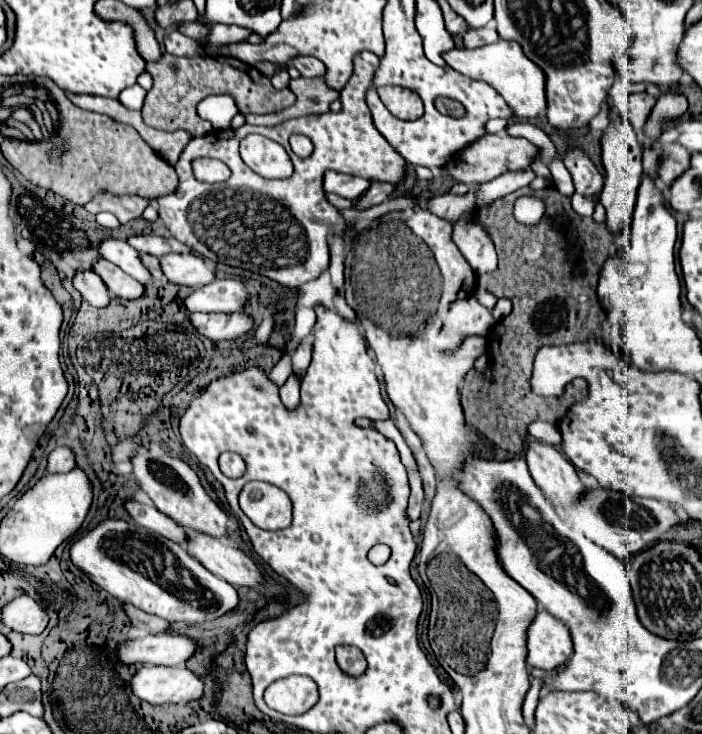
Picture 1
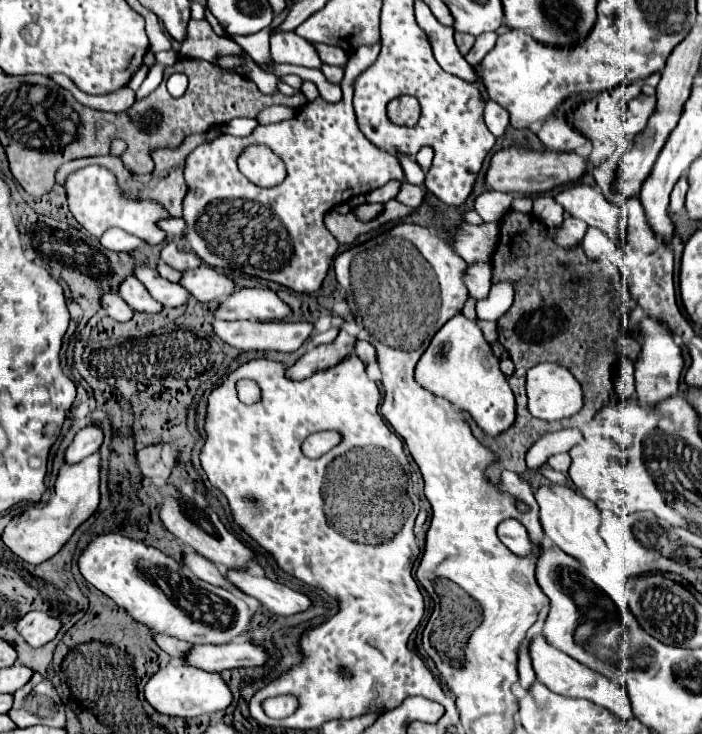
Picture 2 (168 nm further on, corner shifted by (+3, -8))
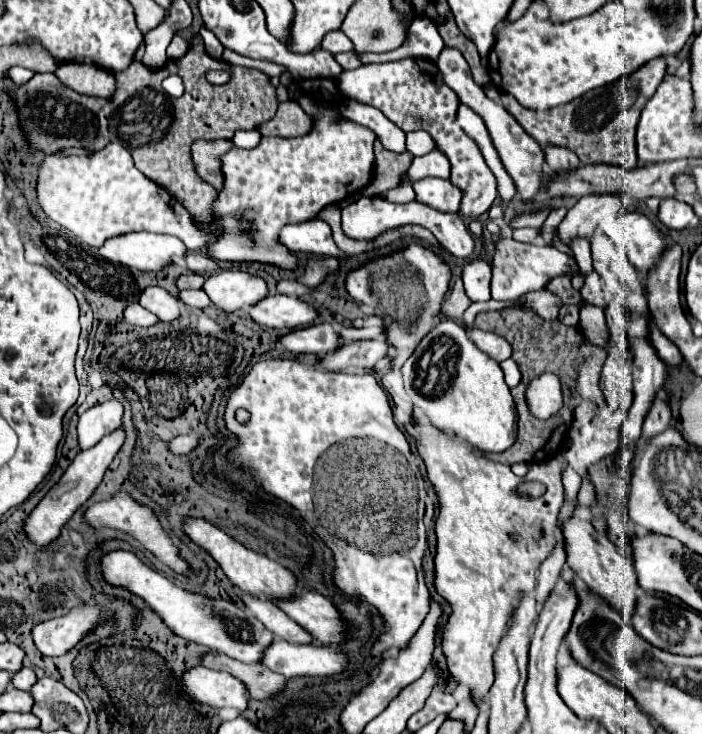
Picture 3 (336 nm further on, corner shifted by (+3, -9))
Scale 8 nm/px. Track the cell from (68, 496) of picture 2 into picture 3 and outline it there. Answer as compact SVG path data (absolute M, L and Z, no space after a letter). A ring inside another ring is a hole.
M118 427L118 429L114 429L112 433L104 435L94 447L90 447L90 449L86 449L86 451L82 451L82 453L76 455L74 463L66 469L66 473L62 475L60 483L56 483L56 485L46 493L46 497L38 503L38 507L36 507L36 509L30 513L30 517L26 519L26 527L24 527L24 529L26 529L28 537L30 537L34 543L44 545L44 543L50 543L52 539L56 539L56 535L60 533L60 527L64 527L64 521L68 521L68 519L74 515L74 511L76 511L82 503L86 503L86 501L90 499L90 495L94 493L94 489L100 485L100 481L102 481L102 477L104 477L108 465L112 463L114 455L116 455L118 449L122 447L124 439L126 439L126 433L124 433L122 427Z

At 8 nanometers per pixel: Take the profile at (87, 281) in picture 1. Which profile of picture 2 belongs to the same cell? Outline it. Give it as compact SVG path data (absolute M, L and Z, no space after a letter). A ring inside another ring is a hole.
M102 294L102 298L100 298L102 302L100 302L100 306L102 306L102 310L110 316L110 318L114 318L114 320L118 320L118 322L126 322L126 320L130 320L132 318L132 308L118 296L118 294Z

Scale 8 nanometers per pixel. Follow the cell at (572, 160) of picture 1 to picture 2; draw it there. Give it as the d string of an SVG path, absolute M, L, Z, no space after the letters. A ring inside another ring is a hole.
M574 184L572 188L562 190L556 196L556 202L560 202L570 216L584 220L588 226L604 230L610 240L620 246L620 238L624 238L626 230L626 216L620 212L620 208L612 206L600 190L588 184Z

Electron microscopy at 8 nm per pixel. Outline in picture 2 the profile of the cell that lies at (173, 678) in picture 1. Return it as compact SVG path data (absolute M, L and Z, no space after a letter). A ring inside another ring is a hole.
M166 666L160 668L144 686L144 696L148 704L166 716L180 716L180 718L194 718L200 714L214 714L224 710L232 702L232 694L226 682L216 672L204 672L190 666Z

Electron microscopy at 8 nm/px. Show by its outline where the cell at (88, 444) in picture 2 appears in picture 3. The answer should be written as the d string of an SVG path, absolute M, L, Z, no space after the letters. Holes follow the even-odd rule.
M106 401L98 403L92 409L88 409L84 415L80 415L78 421L78 437L80 437L80 447L88 449L94 443L98 443L108 431L114 431L116 427L122 425L122 415L124 407L120 401Z

